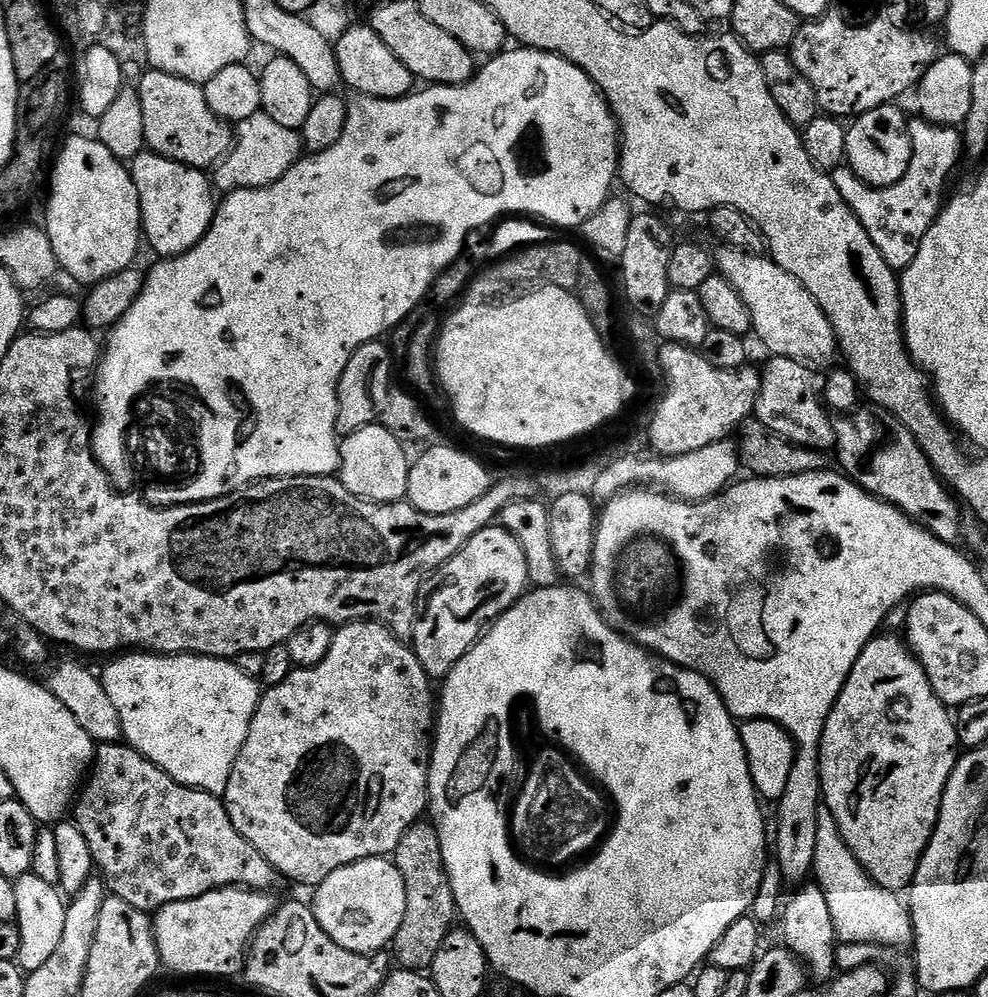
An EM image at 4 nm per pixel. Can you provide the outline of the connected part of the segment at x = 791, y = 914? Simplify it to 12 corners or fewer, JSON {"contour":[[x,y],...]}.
{"contour":[[805,883],[783,901],[783,947],[813,981],[837,971],[826,894]]}

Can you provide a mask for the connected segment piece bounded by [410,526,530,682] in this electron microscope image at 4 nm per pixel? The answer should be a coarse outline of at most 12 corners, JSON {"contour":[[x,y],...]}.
{"contour":[[483,528],[442,569],[410,644],[442,682],[529,591],[526,554]]}

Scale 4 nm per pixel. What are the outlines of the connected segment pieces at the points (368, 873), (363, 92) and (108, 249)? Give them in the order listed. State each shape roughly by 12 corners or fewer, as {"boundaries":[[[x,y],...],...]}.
{"boundaries":[[[366,858],[315,885],[318,926],[375,954],[398,934],[406,882]],[[367,23],[334,42],[343,87],[401,100],[414,77]],[[70,137],[46,223],[83,286],[133,267],[142,246],[129,165]]]}

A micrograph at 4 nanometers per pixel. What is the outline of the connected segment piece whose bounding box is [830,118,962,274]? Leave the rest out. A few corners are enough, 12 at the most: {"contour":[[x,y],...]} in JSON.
{"contour":[[908,122],[912,157],[885,188],[830,173],[897,274],[918,258],[962,156],[959,127]]}

